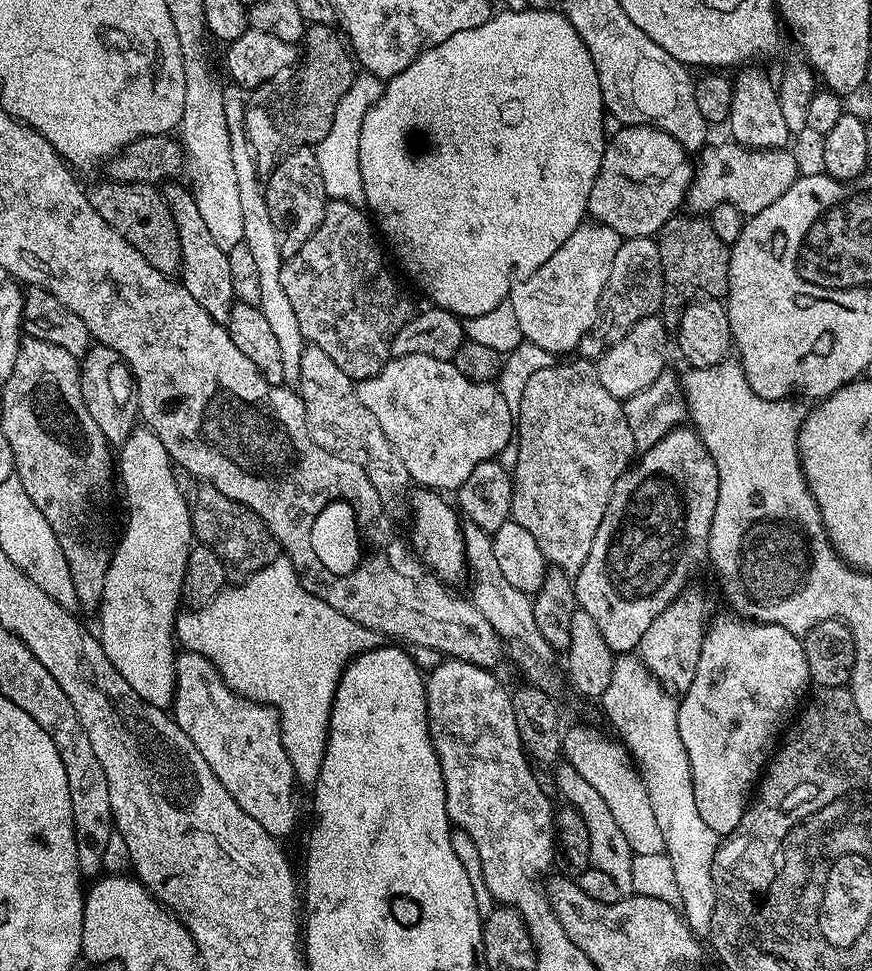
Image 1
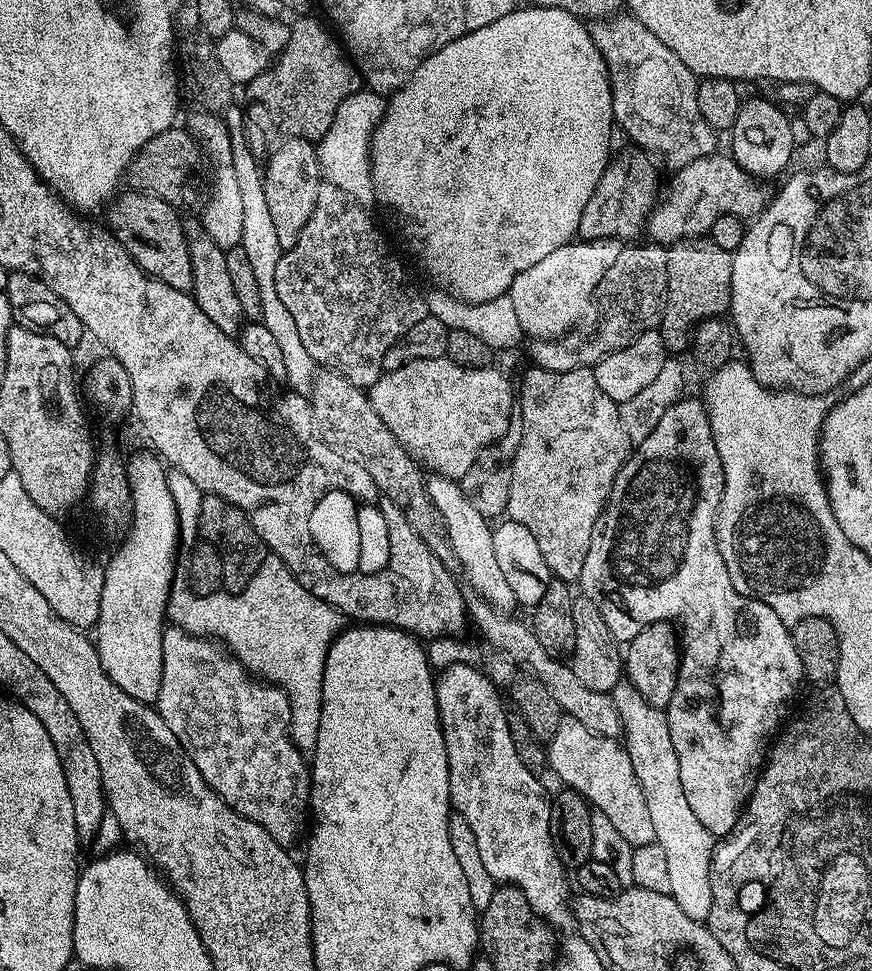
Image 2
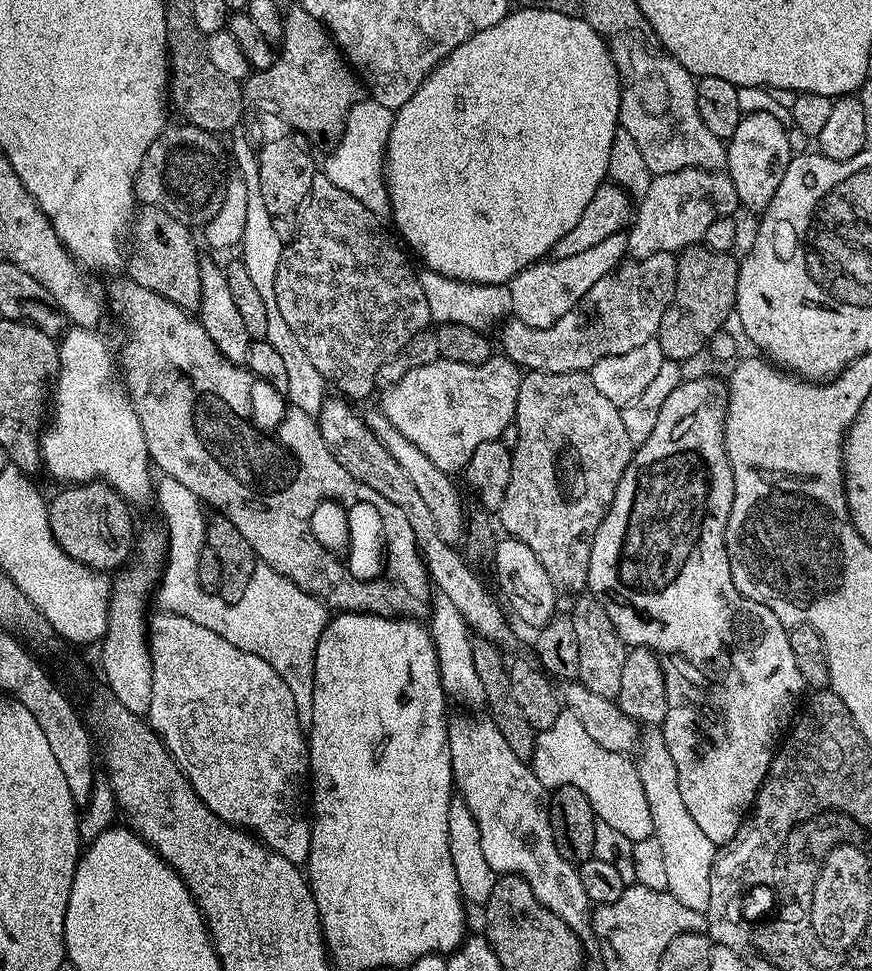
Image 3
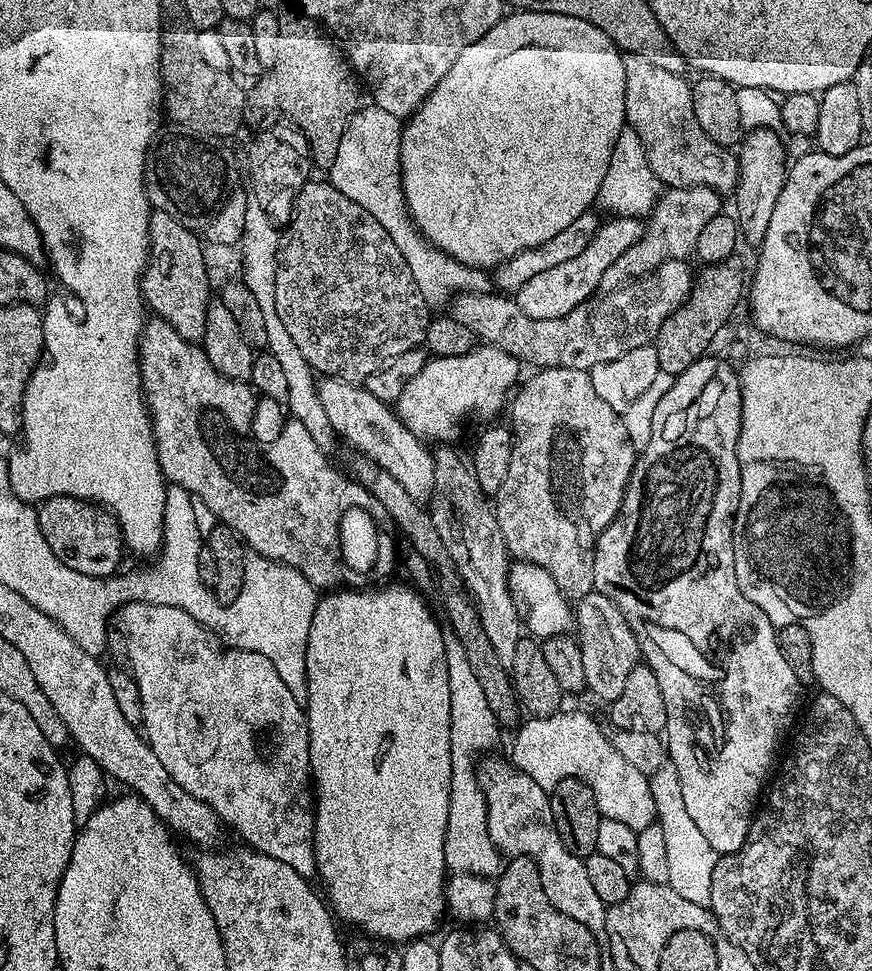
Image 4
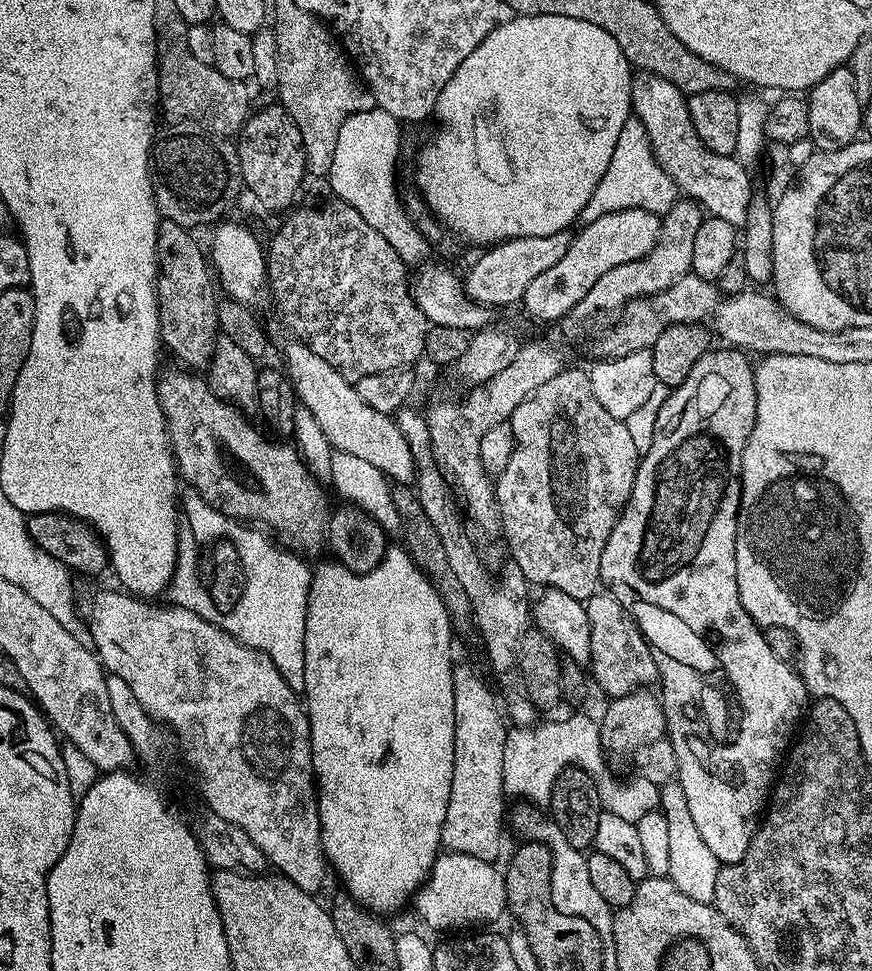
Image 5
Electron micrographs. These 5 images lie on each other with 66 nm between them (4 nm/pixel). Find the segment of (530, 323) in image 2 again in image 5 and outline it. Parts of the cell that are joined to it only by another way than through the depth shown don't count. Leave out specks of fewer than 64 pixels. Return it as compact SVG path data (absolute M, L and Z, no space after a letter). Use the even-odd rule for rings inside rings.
M618 210L614 214L602 214L602 218L584 224L581 232L571 239L566 254L558 258L558 263L538 274L538 278L526 286L522 308L536 320L563 320L575 304L590 294L590 286L594 286L602 274L614 270L614 266L640 260L654 250L660 222L661 217L646 210Z

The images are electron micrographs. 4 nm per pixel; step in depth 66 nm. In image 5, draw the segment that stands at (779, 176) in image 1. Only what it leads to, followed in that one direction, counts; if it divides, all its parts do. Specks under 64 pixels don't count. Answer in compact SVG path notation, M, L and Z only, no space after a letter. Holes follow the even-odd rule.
M687 198L677 199L676 205L661 219L658 242L654 246L654 250L640 260L626 262L622 266L614 266L614 270L602 274L602 278L598 278L598 282L594 282L594 286L590 286L590 294L586 294L586 298L582 298L582 302L575 304L568 311L568 315L559 321L558 328L564 331L565 338L568 340L578 339L583 332L588 332L595 326L599 316L613 315L612 317L615 317L623 312L624 308L632 301L641 300L643 296L653 296L655 292L666 290L671 284L678 282L678 278L689 275L692 271L692 259L694 258L694 234L698 234L701 219L702 209L696 201Z

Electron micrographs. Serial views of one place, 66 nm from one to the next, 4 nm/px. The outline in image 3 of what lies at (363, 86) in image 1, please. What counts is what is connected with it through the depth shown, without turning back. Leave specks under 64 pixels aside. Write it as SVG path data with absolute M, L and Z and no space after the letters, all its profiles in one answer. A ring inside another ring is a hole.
M361 98L353 104L350 114L346 118L344 133L336 141L328 161L323 161L322 172L338 186L338 190L346 190L350 198L358 198L366 210L383 217L389 211L388 181L384 171L384 155L388 149L390 130L394 126L396 117L393 109L382 106L382 102L371 98Z

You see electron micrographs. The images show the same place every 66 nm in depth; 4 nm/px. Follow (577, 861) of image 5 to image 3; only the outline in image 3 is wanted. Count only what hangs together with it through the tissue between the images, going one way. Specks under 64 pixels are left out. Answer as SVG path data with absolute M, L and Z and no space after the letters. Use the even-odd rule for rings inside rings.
M453 715L448 721L448 741L454 784L459 797L468 803L474 820L478 822L478 832L482 834L482 854L486 854L486 862L490 862L490 866L498 874L521 876L523 880L530 882L530 888L534 890L542 906L558 914L558 918L562 918L562 922L566 922L570 930L577 932L581 940L591 941L594 905L582 886L577 865L571 864L566 858L562 858L562 854L558 854L554 830L548 817L544 784L538 782L531 767L510 750L509 743L499 732L498 726L487 715Z

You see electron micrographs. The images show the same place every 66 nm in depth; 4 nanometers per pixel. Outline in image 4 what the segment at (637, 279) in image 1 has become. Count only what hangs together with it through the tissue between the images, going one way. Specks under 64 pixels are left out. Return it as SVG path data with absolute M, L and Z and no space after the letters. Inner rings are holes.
M667 260L650 275L615 292L593 295L562 318L530 318L508 294L465 295L451 305L450 314L462 326L474 330L477 341L506 350L521 365L533 364L531 367L536 370L573 368L588 372L602 362L614 362L614 358L622 358L629 350L655 341L662 322L682 307L692 291L694 272L688 266L683 260Z

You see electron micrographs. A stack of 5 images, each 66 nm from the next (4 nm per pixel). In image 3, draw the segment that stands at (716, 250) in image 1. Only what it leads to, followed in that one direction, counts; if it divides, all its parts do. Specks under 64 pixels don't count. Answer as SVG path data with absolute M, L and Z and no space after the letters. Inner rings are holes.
M703 246L685 248L676 256L676 285L670 306L666 306L666 314L662 314L658 339L662 346L662 354L666 360L685 362L692 360L700 351L707 349L716 333L725 327L729 319L733 319L736 311L736 295L738 294L738 274L740 266L735 255L726 252L715 252Z

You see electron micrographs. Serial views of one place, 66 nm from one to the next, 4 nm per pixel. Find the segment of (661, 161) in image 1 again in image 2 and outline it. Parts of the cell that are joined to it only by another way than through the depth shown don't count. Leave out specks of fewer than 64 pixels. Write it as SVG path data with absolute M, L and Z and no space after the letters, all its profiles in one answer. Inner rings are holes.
M643 150L631 151L622 153L617 160L616 157L609 159L602 178L598 178L598 186L594 186L594 194L590 194L590 202L586 202L586 210L582 210L582 222L578 233L579 239L601 240L612 236L615 240L621 242L632 242L639 237L636 236L639 232L641 235L645 231L648 216L656 204L658 193L661 191L662 180L660 184L659 178L656 177L657 165L654 163L653 157Z

